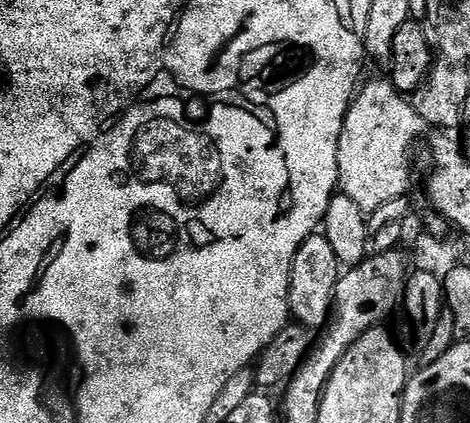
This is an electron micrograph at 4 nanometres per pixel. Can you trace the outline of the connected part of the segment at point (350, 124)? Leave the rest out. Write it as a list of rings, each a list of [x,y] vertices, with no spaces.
[[[391,79],[372,80],[366,84],[357,91],[348,107],[348,121],[340,135],[344,142],[338,146],[339,191],[346,198],[351,198],[357,206],[362,206],[365,214],[378,210],[378,206],[386,206],[386,202],[409,195],[408,187],[412,184],[412,147],[416,139],[426,132],[425,122],[418,118],[418,110],[414,110],[411,99],[397,90]]]

